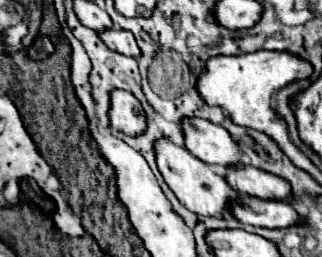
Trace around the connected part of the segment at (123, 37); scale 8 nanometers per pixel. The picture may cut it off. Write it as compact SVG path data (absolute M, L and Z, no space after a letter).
M115 28L115 30L105 30L105 34L101 34L101 40L115 52L123 54L123 56L131 56L131 58L139 58L141 56L141 48L137 46L137 40L131 32Z

